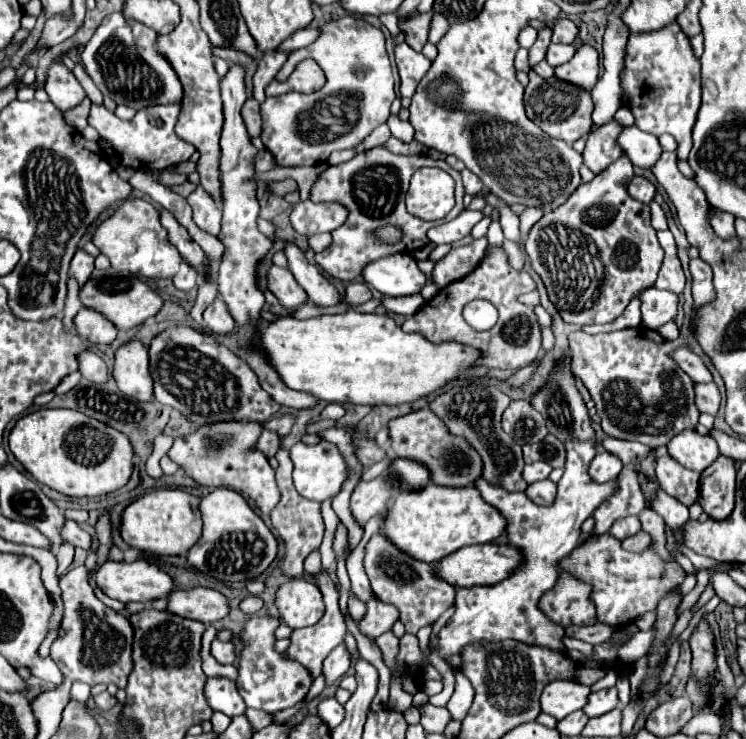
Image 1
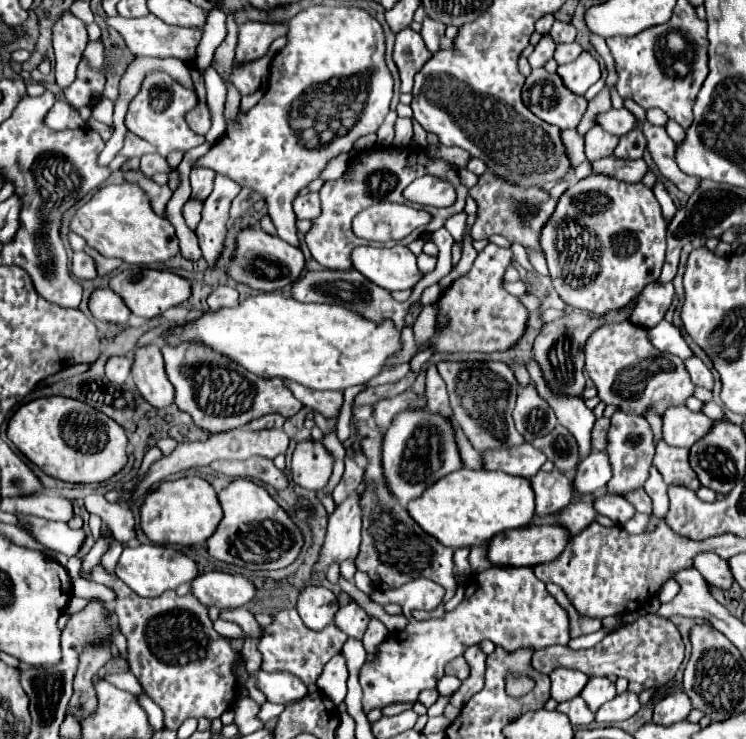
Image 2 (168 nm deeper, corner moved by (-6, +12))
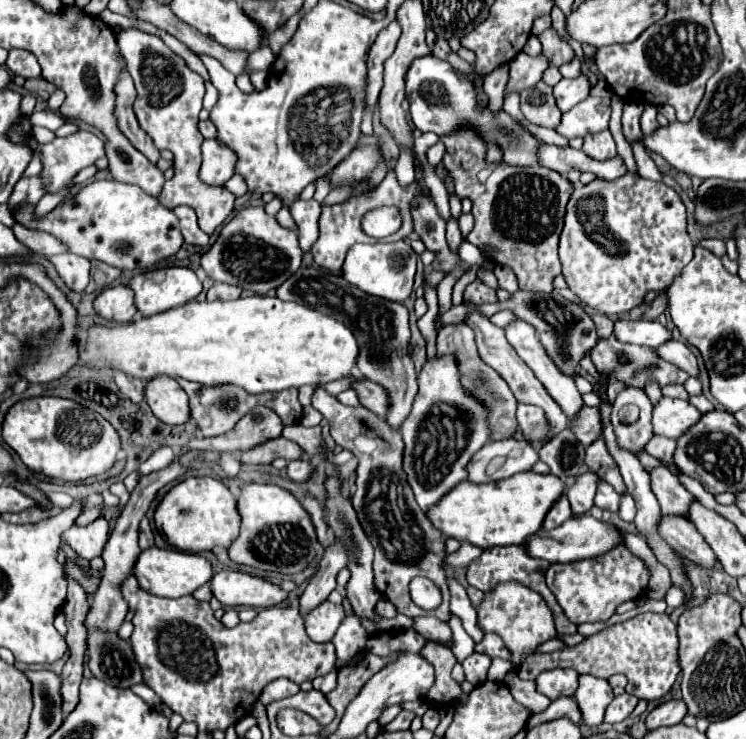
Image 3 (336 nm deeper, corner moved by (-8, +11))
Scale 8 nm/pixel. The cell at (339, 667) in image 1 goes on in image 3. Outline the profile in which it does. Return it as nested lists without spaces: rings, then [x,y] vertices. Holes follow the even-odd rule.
[[[334,669],[334,671],[326,673],[324,677],[316,677],[316,681],[312,681],[312,685],[326,695],[326,693],[330,693],[336,687],[336,681],[338,681],[338,671]]]

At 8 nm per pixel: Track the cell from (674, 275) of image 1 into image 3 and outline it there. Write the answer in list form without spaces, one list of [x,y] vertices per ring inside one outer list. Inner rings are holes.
[[[630,143],[632,149],[634,149],[634,157],[636,157],[636,163],[638,163],[638,173],[640,177],[644,179],[652,179],[652,181],[662,181],[662,173],[658,171],[658,167],[654,165],[654,161],[650,159],[650,155],[646,153],[643,144]]]

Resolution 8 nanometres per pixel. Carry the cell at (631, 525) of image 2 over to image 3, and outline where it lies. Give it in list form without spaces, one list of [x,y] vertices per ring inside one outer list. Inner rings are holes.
[[[622,497],[622,503],[620,503],[620,511],[618,511],[620,519],[626,521],[626,523],[632,523],[634,517],[636,517],[636,507],[634,507],[634,501],[632,497]]]

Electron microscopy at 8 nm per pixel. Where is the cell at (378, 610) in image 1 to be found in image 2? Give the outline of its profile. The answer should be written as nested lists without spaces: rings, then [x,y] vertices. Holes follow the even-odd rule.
[[[350,602],[348,606],[342,606],[342,608],[336,612],[334,624],[336,624],[336,628],[340,628],[346,636],[360,640],[360,638],[364,636],[364,632],[366,632],[368,620],[370,620],[370,616],[368,616],[356,602]]]

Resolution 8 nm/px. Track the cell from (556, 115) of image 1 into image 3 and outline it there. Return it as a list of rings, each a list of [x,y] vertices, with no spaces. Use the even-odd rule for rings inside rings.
[[[544,81],[536,83],[534,87],[528,87],[520,93],[520,107],[526,117],[526,121],[540,125],[540,127],[552,127],[556,129],[560,125],[562,111],[556,105],[552,87]]]

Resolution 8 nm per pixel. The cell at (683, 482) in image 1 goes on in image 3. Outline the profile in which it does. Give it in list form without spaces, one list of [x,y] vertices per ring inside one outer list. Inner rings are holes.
[[[652,437],[652,441],[648,443],[648,449],[646,449],[652,457],[656,457],[660,463],[668,465],[668,469],[674,473],[674,475],[680,475],[680,469],[676,467],[674,463],[674,451],[676,451],[676,441],[668,441],[666,437]]]

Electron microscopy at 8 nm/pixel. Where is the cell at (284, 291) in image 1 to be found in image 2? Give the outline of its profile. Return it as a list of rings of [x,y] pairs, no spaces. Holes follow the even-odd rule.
[[[260,226],[242,228],[236,234],[236,250],[228,262],[228,276],[240,284],[246,284],[260,292],[276,292],[284,286],[294,284],[304,268],[304,254],[298,246],[286,244],[286,240],[266,234]]]

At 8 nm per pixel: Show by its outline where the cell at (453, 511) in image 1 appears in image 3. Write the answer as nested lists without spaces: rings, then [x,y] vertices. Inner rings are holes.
[[[526,471],[504,481],[478,485],[472,481],[462,481],[436,505],[432,505],[426,515],[432,525],[442,531],[442,535],[468,541],[482,549],[494,545],[520,545],[524,537],[542,529],[542,521],[550,505],[554,505],[554,501],[564,493],[564,483],[556,475],[538,475],[540,473]]]

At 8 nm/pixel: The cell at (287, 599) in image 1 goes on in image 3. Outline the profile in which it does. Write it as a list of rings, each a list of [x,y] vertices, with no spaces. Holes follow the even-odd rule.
[[[324,601],[316,605],[306,617],[306,633],[316,643],[326,643],[334,637],[340,621],[344,619],[342,605],[334,605],[330,601]]]

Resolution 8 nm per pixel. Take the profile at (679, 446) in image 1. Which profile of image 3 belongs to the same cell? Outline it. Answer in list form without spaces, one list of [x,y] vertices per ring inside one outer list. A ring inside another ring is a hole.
[[[662,397],[658,401],[658,405],[654,405],[654,413],[652,413],[654,433],[668,437],[668,439],[678,439],[692,425],[696,425],[696,421],[700,421],[700,417],[702,417],[702,413],[688,401]]]

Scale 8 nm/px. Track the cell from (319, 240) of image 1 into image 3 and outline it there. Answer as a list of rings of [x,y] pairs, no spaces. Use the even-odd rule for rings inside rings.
[[[286,206],[281,207],[276,215],[276,219],[281,226],[292,229],[292,231],[298,231],[298,227],[296,227],[296,224],[290,214],[289,208]]]

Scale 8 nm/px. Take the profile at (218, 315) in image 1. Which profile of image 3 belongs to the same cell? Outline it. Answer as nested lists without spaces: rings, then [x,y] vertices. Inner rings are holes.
[[[216,283],[208,289],[208,301],[216,301],[216,299],[238,299],[242,293],[240,287],[234,285],[226,285],[226,283]]]

